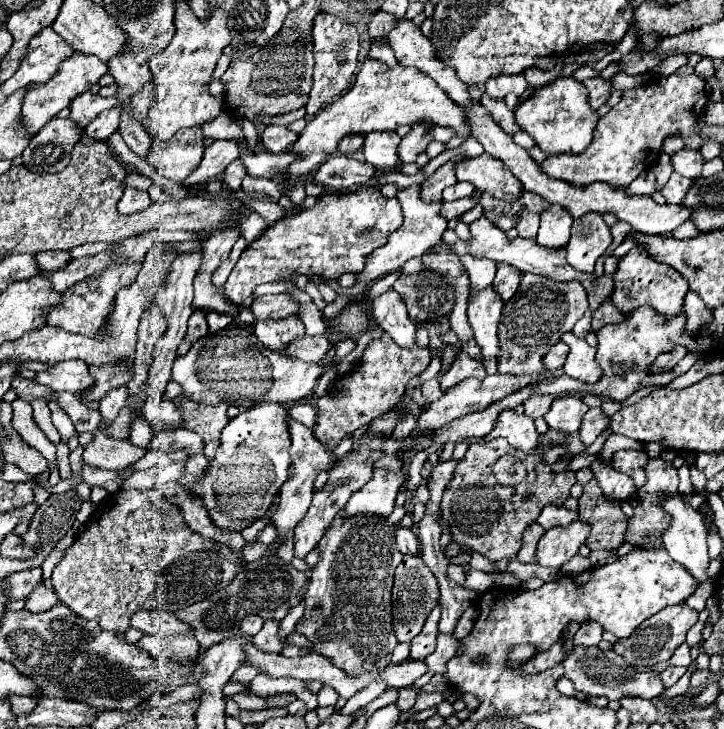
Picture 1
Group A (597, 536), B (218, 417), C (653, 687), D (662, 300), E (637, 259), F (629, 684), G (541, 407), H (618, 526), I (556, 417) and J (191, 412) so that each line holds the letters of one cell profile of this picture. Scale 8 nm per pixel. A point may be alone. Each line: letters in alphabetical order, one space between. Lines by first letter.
A H
B J
C F
D E
G
I

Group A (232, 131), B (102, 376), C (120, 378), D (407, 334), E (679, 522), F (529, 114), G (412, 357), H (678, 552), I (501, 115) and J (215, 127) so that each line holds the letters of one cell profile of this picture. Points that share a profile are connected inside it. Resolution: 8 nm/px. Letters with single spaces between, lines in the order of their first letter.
A J
B C
D
E H
F
G
I

